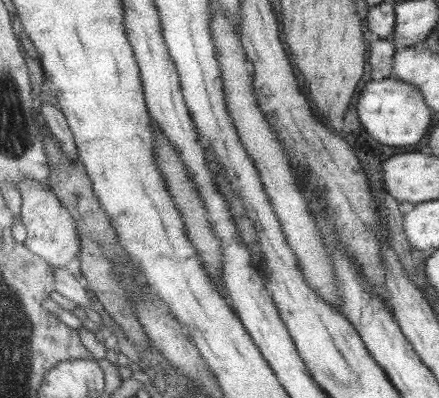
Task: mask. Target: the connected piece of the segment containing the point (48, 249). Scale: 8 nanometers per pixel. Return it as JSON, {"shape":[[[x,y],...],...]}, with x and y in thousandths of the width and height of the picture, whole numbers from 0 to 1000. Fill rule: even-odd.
{"shape":[[[55,450],[41,465],[52,492],[52,525],[46,543],[64,583],[64,595],[55,606],[57,616],[77,638],[107,651],[128,673],[148,671],[159,653],[178,651],[187,618],[180,573],[173,550],[128,492],[128,485],[84,452]]]}

